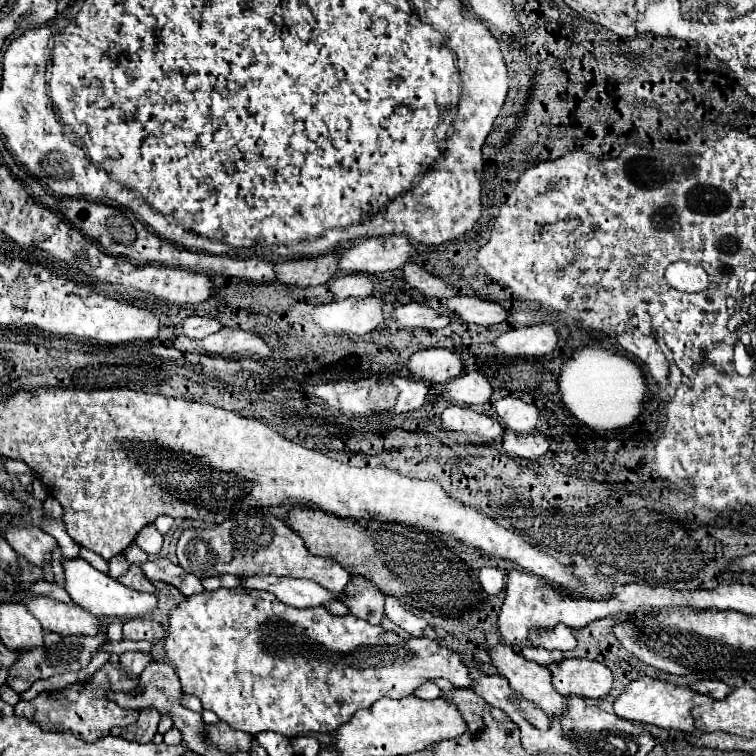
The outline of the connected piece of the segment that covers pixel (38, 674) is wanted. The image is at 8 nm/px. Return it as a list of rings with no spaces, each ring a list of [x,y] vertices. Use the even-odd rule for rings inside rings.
[[[100,626],[100,634],[96,638],[84,638],[84,636],[72,636],[72,638],[64,638],[60,634],[46,634],[44,642],[50,642],[50,646],[42,646],[40,650],[28,650],[22,652],[18,662],[14,662],[8,670],[8,678],[6,678],[6,686],[10,686],[12,690],[16,690],[18,694],[26,692],[34,680],[38,678],[50,678],[54,674],[62,674],[66,670],[80,670],[86,668],[88,662],[92,660],[92,656],[98,652],[98,646],[102,646],[106,642],[106,634],[104,634],[104,626]]]

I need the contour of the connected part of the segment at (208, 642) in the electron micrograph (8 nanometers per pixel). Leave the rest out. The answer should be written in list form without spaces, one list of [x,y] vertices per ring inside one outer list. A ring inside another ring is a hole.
[[[218,588],[218,590],[212,590],[212,592],[202,592],[202,594],[196,594],[196,596],[188,596],[184,602],[178,604],[178,608],[174,608],[174,612],[170,616],[170,632],[166,636],[164,648],[166,648],[168,660],[176,668],[176,674],[178,674],[180,684],[182,684],[182,692],[200,698],[200,702],[206,710],[212,710],[222,722],[230,724],[234,730],[242,730],[242,732],[250,732],[250,734],[258,734],[258,732],[264,732],[264,730],[284,734],[286,738],[294,738],[294,736],[300,736],[304,732],[326,732],[326,734],[330,734],[332,730],[336,730],[338,726],[348,722],[354,712],[358,712],[362,708],[370,708],[376,700],[380,700],[384,696],[388,696],[388,698],[410,696],[412,690],[416,686],[420,686],[420,682],[434,680],[434,678],[446,678],[456,688],[472,688],[474,686],[474,678],[470,676],[470,670],[456,658],[456,654],[450,648],[446,648],[444,644],[440,644],[436,640],[430,640],[430,638],[408,638],[408,640],[404,640],[404,638],[396,636],[394,632],[382,630],[382,626],[372,626],[372,624],[368,624],[368,622],[364,622],[364,620],[360,620],[352,614],[334,616],[324,606],[318,606],[316,610],[300,610],[300,608],[294,608],[294,606],[286,606],[272,592],[266,592],[266,590]]]

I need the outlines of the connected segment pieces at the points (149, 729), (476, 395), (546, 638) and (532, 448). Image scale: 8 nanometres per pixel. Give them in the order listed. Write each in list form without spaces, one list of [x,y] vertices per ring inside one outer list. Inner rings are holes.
[[[140,710],[140,716],[132,726],[112,728],[110,734],[126,740],[134,740],[134,742],[152,742],[158,722],[160,722],[160,714],[156,714],[156,710]]]
[[[468,372],[452,380],[452,400],[462,398],[462,390],[466,396],[464,404],[486,404],[492,396],[492,388],[488,380],[480,372]]]
[[[556,626],[550,632],[536,634],[536,638],[532,638],[532,646],[546,648],[546,650],[570,652],[576,648],[576,638],[574,638],[572,630],[568,630],[568,626]]]
[[[530,432],[530,434],[504,434],[502,448],[506,454],[526,460],[536,460],[542,454],[546,454],[550,444],[550,438],[542,432]]]

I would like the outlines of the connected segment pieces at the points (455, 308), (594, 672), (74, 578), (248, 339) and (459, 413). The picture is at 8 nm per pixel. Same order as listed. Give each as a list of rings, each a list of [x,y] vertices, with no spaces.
[[[454,296],[446,300],[446,310],[460,318],[466,324],[478,324],[478,326],[492,326],[506,320],[508,312],[500,308],[496,302],[470,298],[470,296]]]
[[[570,658],[548,668],[552,672],[554,688],[564,696],[582,698],[604,698],[614,686],[614,676],[608,666],[586,660]]]
[[[76,558],[76,560],[62,560],[64,566],[64,574],[66,574],[66,592],[70,594],[70,598],[84,606],[88,612],[116,612],[116,614],[96,614],[96,616],[106,616],[106,618],[120,618],[120,620],[132,620],[138,616],[146,616],[148,612],[158,608],[158,598],[154,594],[146,594],[146,592],[136,592],[136,590],[128,590],[124,584],[116,582],[114,578],[110,578],[108,574],[102,574],[100,570],[96,570],[94,566],[90,566],[86,560]]]
[[[222,328],[202,338],[200,350],[208,356],[222,356],[222,358],[244,358],[244,356],[266,358],[270,356],[270,348],[262,337],[244,332],[244,330],[232,330],[232,328]]]
[[[452,406],[452,408],[446,408],[440,418],[442,418],[442,426],[456,434],[478,434],[480,438],[494,440],[504,432],[498,420],[486,414],[474,412],[472,408]]]

